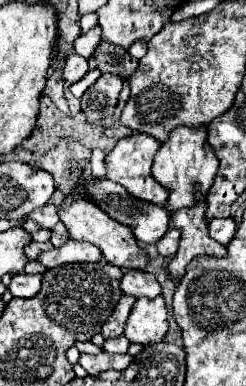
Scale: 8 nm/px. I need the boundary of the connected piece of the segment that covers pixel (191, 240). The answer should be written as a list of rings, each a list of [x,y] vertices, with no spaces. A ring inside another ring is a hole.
[[[199,194],[197,202],[189,208],[181,208],[171,214],[173,226],[181,230],[181,244],[175,258],[169,262],[171,278],[181,278],[185,274],[185,266],[201,254],[209,256],[225,256],[225,246],[209,238],[209,222],[205,218],[207,202],[205,196]]]

